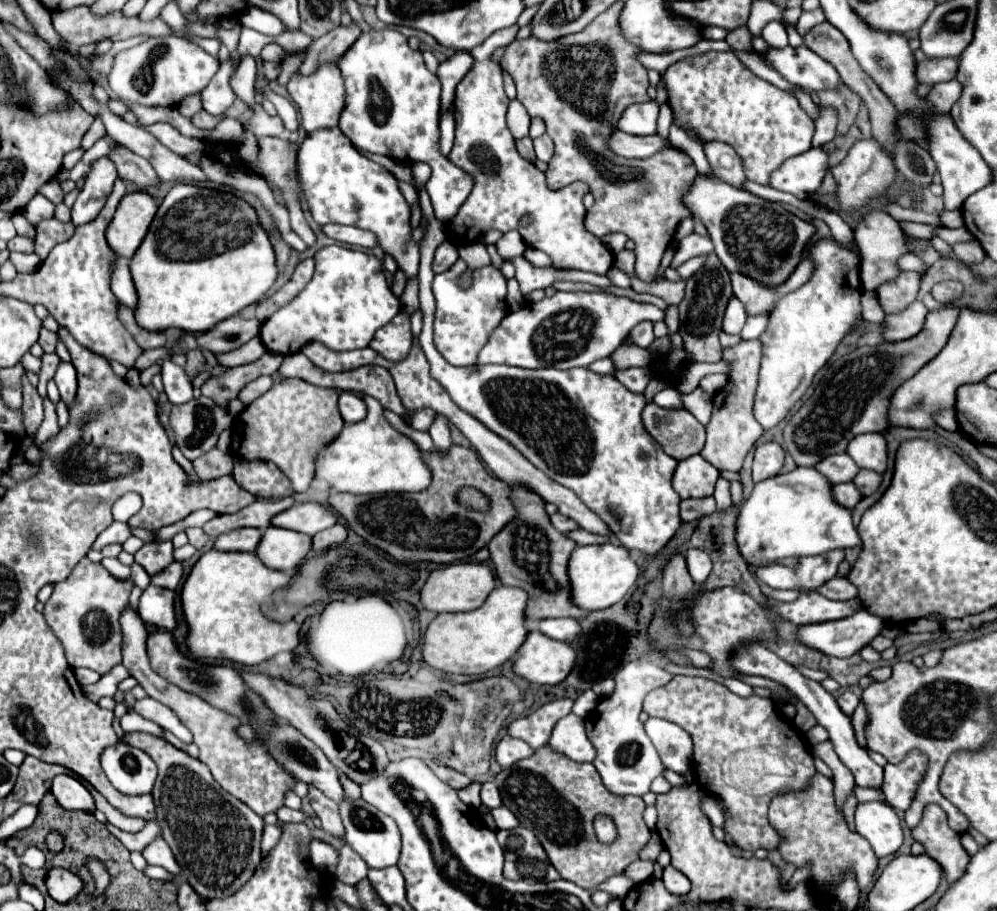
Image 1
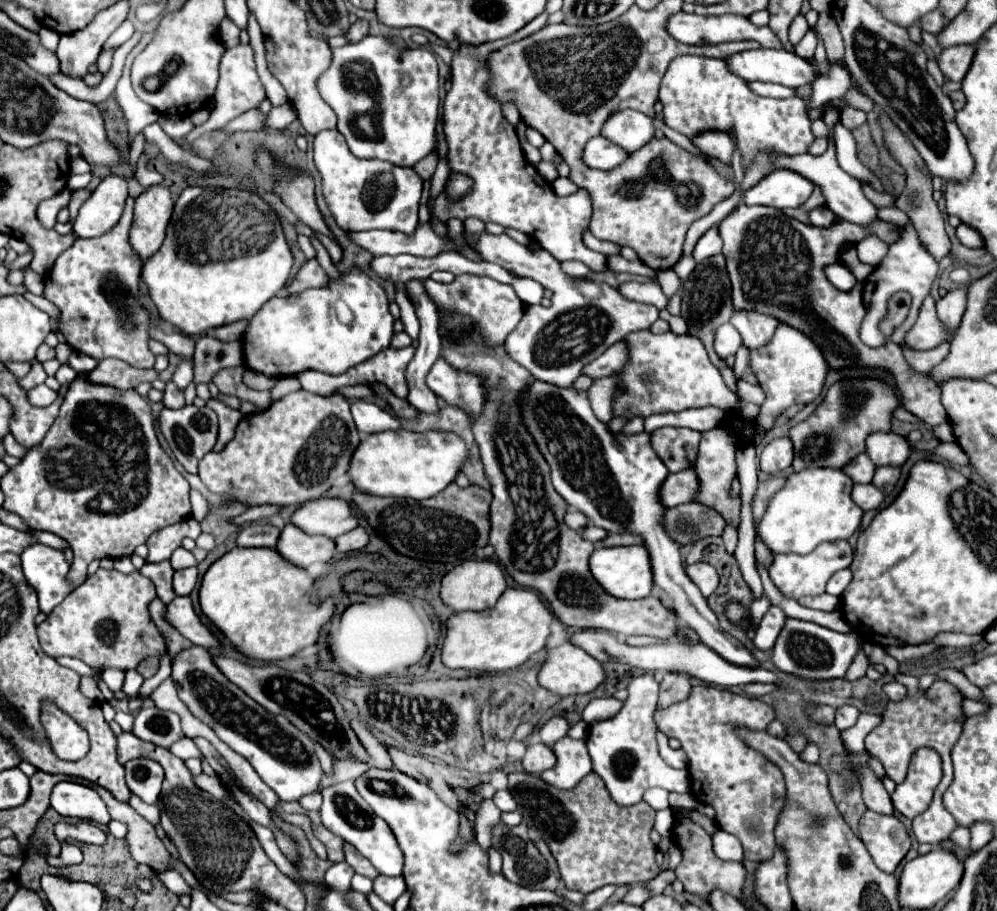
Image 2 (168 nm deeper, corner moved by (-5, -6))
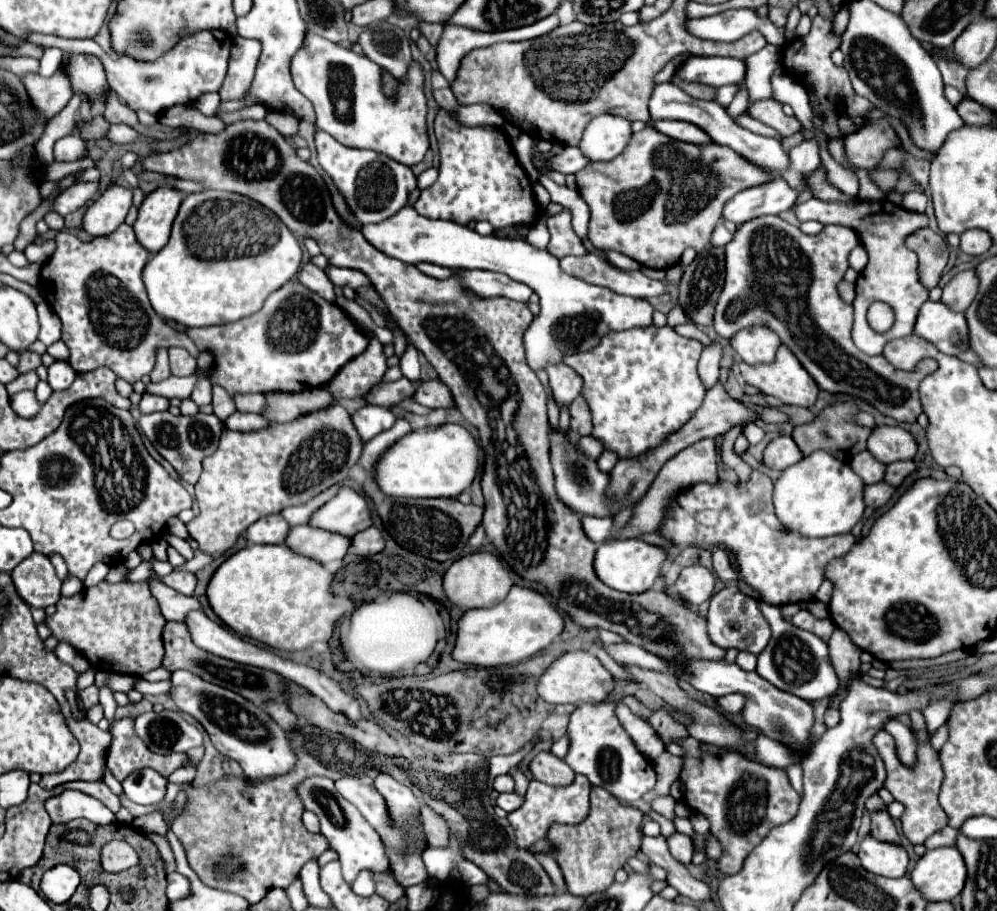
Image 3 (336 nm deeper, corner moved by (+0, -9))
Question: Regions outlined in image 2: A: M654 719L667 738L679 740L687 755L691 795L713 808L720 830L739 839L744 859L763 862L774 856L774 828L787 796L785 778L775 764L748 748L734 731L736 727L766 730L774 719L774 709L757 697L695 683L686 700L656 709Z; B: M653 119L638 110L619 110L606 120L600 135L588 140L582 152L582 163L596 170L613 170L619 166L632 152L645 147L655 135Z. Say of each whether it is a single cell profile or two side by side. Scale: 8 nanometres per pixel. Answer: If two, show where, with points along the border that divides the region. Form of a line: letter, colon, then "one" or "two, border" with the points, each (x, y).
A: one
B: two, border (599, 135), (606, 137), (629, 153)

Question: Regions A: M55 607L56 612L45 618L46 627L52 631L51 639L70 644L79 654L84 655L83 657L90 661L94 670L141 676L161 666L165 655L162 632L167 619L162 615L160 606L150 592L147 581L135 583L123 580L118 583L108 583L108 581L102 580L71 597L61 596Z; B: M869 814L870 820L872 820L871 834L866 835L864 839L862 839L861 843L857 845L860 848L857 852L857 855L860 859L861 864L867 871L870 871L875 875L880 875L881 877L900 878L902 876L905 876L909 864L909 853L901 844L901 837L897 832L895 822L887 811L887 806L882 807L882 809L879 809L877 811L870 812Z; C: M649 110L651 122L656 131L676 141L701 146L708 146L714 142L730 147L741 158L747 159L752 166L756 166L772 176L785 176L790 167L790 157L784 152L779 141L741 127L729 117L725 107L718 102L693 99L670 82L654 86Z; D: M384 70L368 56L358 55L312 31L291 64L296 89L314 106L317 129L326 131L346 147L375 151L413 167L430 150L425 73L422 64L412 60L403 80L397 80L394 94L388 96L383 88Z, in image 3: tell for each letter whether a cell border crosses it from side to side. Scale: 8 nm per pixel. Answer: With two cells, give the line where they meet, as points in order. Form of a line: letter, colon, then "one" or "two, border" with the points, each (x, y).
A: one
B: two, border (871, 834), (877, 838), (900, 844)
C: two, border (652, 123), (663, 119), (686, 120), (699, 126), (712, 141)
D: one

